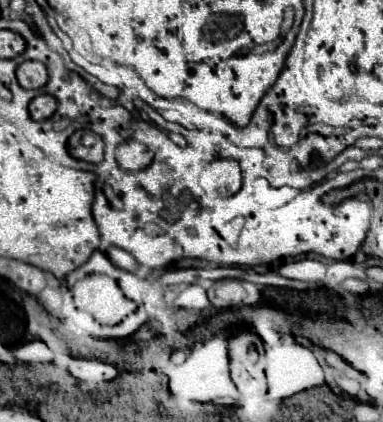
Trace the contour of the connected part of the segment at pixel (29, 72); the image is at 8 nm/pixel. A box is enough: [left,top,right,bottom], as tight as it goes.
[17,62,49,90]

